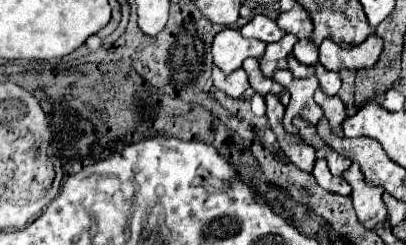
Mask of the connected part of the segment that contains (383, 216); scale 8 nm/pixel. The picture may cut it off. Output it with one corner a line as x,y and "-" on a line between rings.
355,162
343,174
343,178
353,188
351,198
353,198
353,206
355,206
359,222
365,228
377,228
377,226
381,226
387,220
387,208
385,208
385,204
381,200
381,196
383,196
385,190
381,190
381,186
367,184
365,176
363,176
363,172
359,168
359,164
355,164

